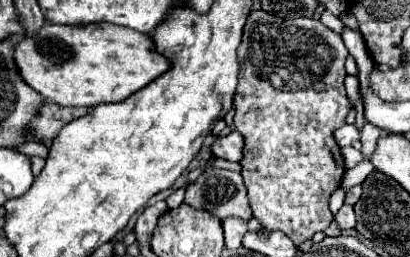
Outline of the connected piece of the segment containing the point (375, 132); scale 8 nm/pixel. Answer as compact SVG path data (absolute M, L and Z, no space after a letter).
M366 123L366 125L364 125L364 131L362 131L362 137L360 137L360 141L362 141L362 155L364 155L366 159L374 153L378 137L380 137L380 129L376 129L374 125Z

